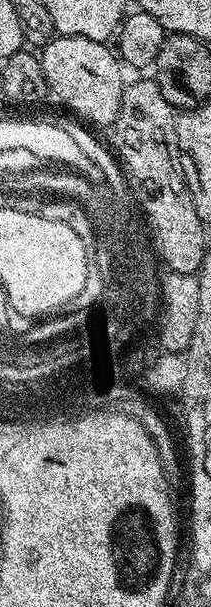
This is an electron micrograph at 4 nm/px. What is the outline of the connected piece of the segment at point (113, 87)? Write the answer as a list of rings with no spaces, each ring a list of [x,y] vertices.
[[[59,35],[41,48],[39,60],[45,73],[48,92],[52,96],[56,95],[68,107],[67,111],[80,120],[88,119],[91,123],[111,125],[121,109],[125,86],[124,68],[116,52],[109,48],[107,43],[72,35]]]

